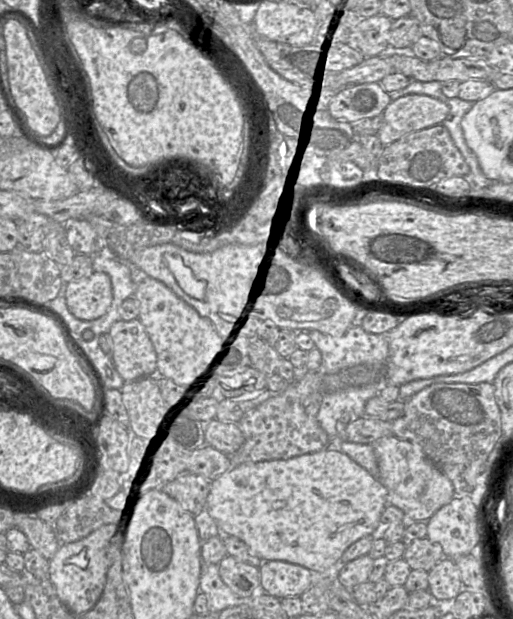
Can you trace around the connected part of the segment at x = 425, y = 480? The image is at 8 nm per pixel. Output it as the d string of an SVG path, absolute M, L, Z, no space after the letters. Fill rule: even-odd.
M391 435L374 443L373 448L379 468L379 480L388 492L388 504L401 509L407 522L427 522L436 511L455 497L452 482L418 444Z

